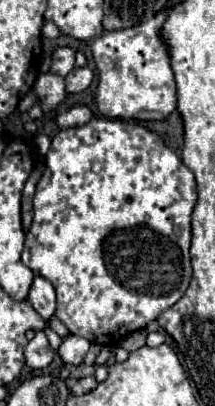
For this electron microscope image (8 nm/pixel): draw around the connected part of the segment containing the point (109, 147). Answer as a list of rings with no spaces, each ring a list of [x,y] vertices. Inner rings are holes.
[[[94,118],[86,126],[78,128],[68,128],[60,130],[52,138],[50,152],[46,156],[46,166],[42,172],[42,178],[36,186],[36,196],[34,196],[34,220],[26,232],[26,242],[24,242],[24,252],[22,252],[22,262],[36,274],[44,276],[46,280],[52,282],[56,290],[56,316],[66,324],[68,332],[74,336],[88,338],[90,342],[102,344],[102,346],[118,346],[130,332],[146,328],[148,322],[156,320],[164,310],[174,306],[186,292],[190,278],[192,278],[192,268],[190,268],[190,216],[194,210],[194,204],[198,200],[196,192],[196,180],[192,170],[188,170],[182,160],[172,152],[164,140],[154,134],[152,130],[136,124],[136,122],[126,122],[126,120],[110,120],[110,118]]]

